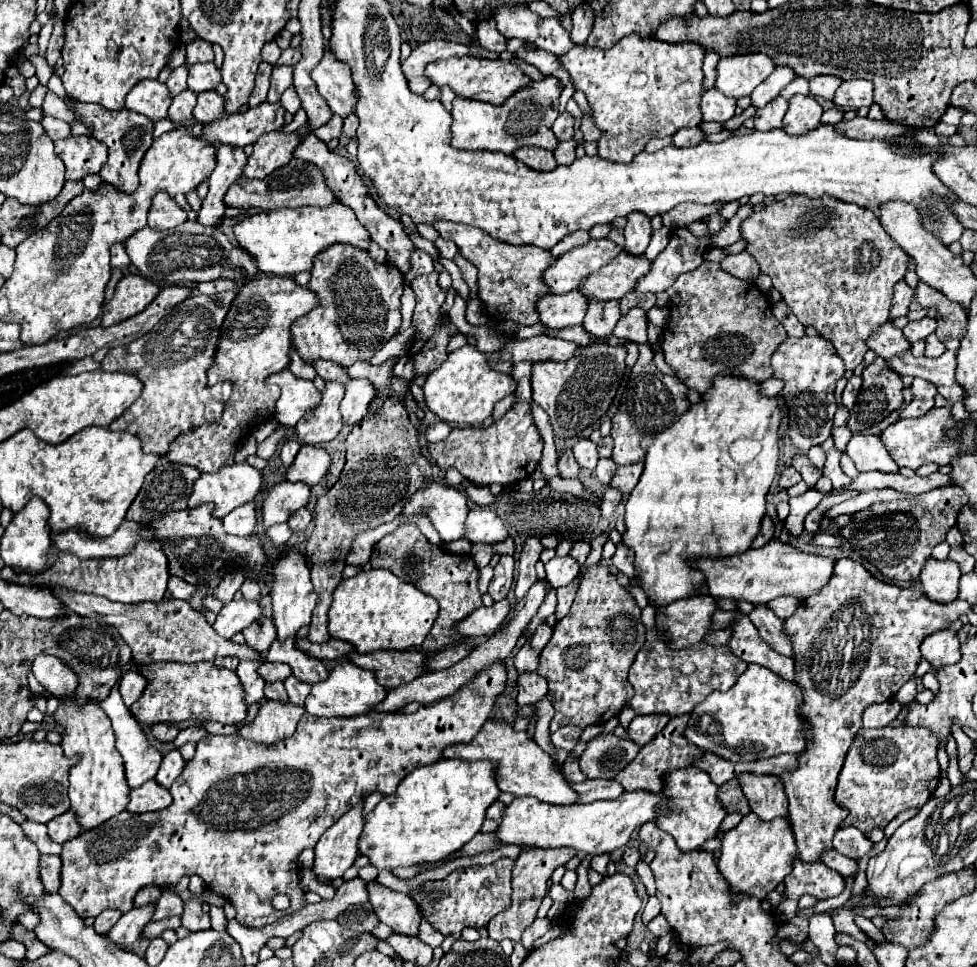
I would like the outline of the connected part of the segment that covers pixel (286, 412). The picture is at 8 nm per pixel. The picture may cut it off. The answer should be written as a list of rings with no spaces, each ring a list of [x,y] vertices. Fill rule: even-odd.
[[[288,368],[278,374],[268,376],[266,384],[278,384],[282,390],[282,394],[276,402],[274,416],[286,428],[294,428],[296,422],[300,418],[304,418],[306,412],[310,408],[318,406],[318,402],[320,402],[320,392],[314,386],[314,382],[294,376]]]

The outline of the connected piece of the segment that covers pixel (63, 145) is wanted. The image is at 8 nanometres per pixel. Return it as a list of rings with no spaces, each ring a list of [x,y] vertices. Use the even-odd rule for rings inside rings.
[[[72,136],[54,144],[66,166],[68,180],[84,180],[88,174],[98,174],[108,156],[106,146],[90,136]]]

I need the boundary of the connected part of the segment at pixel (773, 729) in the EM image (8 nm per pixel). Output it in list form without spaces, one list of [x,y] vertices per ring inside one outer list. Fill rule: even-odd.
[[[750,664],[746,672],[738,678],[738,684],[734,684],[728,692],[712,692],[698,706],[694,706],[684,734],[686,734],[686,740],[692,742],[694,746],[732,762],[754,762],[754,760],[772,758],[784,752],[800,754],[802,750],[806,750],[804,722],[798,714],[800,704],[802,704],[802,692],[798,690],[798,686],[794,686],[794,682],[774,674],[768,668]]]

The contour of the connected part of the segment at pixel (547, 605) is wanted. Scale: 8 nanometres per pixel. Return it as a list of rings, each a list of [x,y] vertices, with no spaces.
[[[552,588],[546,595],[543,603],[541,604],[537,614],[530,621],[527,630],[527,640],[531,640],[537,627],[550,615],[555,613],[557,604],[556,591]]]

